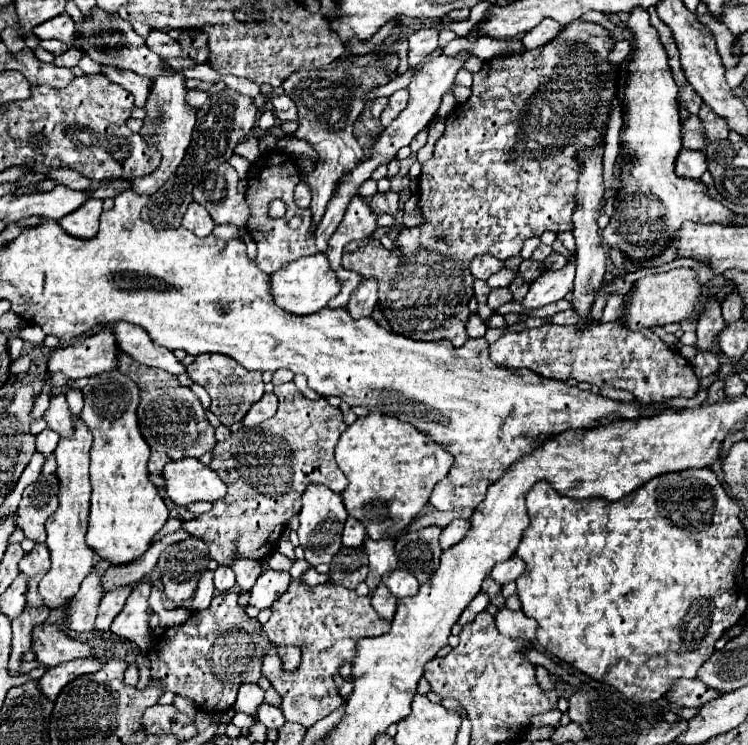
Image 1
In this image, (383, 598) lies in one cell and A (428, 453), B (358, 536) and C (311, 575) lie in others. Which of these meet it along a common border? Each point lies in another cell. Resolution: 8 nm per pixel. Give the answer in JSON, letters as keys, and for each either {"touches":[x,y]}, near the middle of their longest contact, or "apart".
{"A":"apart","B":"apart","C":"apart"}

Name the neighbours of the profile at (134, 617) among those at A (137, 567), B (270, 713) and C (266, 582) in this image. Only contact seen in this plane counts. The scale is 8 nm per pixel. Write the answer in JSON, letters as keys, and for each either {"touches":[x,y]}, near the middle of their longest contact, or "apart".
{"A":{"touches":[140,580]},"B":"apart","C":"apart"}

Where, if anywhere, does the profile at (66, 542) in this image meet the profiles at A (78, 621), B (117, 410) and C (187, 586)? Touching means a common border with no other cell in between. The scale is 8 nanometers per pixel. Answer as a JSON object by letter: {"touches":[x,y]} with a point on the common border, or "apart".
{"A":{"touches":[77,591]},"B":{"touches":[88,475]},"C":"apart"}

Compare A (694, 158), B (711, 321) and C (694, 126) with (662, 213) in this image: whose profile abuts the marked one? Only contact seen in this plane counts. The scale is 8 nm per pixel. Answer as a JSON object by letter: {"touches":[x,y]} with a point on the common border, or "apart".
{"A":{"touches":[676,171]},"B":"apart","C":{"touches":[681,137]}}

